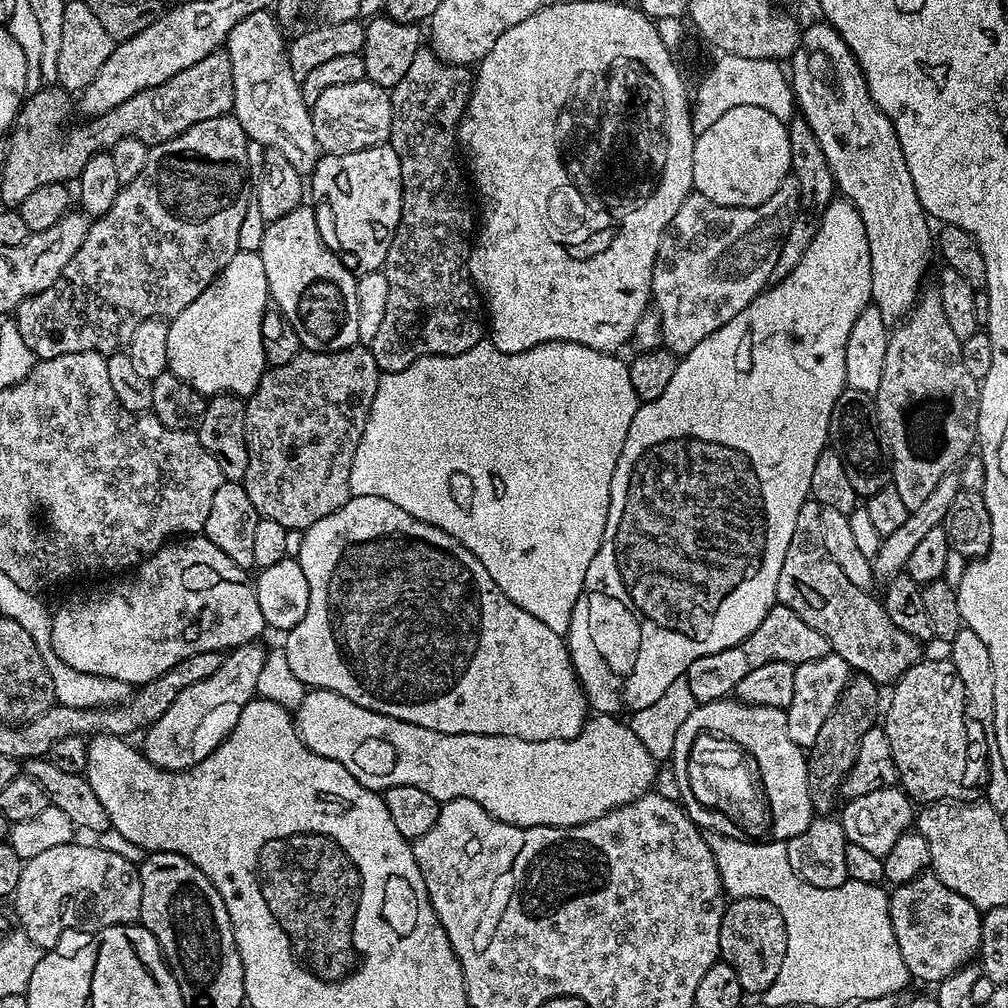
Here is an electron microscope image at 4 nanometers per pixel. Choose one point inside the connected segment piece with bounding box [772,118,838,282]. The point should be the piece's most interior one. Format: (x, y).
(816, 186)

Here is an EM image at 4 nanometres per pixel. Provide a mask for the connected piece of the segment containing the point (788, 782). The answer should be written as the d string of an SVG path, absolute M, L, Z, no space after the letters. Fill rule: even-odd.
M725 698L697 706L690 714L688 724L694 726L699 720L713 720L717 733L740 744L757 760L766 794L770 796L771 839L787 842L802 834L802 830L806 830L814 818L808 785L808 757L805 749L796 745L794 738L790 738L787 711L774 706L746 704L736 698Z

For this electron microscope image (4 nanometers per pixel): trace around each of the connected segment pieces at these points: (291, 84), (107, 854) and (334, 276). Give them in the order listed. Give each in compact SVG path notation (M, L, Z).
M268 10L247 15L246 18L242 18L242 22L238 22L238 26L234 26L234 30L230 30L226 51L234 74L232 112L244 133L248 135L249 141L282 154L286 157L286 162L290 162L290 166L294 166L294 170L298 170L301 176L308 178L316 169L316 161L320 159L322 153L314 138L314 122L310 106L302 98L300 81L294 78L294 70L290 70L286 36L284 40L283 35L285 36L285 33L277 24L275 15Z
M73 842L66 846L53 846L51 850L45 850L43 854L38 854L35 858L24 861L22 866L22 878L18 878L18 886L14 893L14 901L16 900L16 916L20 919L18 928L25 931L30 940L36 942L38 946L45 950L52 950L57 947L56 944L60 940L63 932L88 932L84 934L95 934L102 928L110 926L118 926L119 924L135 924L139 921L140 911L142 910L142 878L140 877L140 869L137 865L130 863L126 858L122 858L122 854L114 854L110 850L92 844L80 844L81 842Z
M302 202L296 207L294 210L290 210L290 214L284 214L282 218L278 218L277 220L271 221L267 225L268 228L264 232L264 237L260 240L260 245L258 245L258 251L260 253L260 257L262 258L262 266L266 269L266 282L268 283L268 294L271 300L271 303L275 305L275 307L280 309L281 314L286 317L286 319L290 322L290 326L294 326L294 334L298 334L298 338L300 339L300 347L301 349L307 350L309 352L337 352L338 350L346 350L347 348L355 348L357 347L358 341L359 341L359 334L358 334L358 297L357 293L358 290L356 289L357 284L357 277L354 275L351 268L348 267L347 263L333 249L330 247L328 249L328 244L326 241L324 241L324 236L322 233L320 233L320 224L318 221L316 221L316 212L314 209L311 208L310 205L308 205L308 202Z

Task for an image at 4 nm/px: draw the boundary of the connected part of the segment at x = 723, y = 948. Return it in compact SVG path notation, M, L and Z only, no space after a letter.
M738 898L724 909L722 930L718 934L720 960L734 966L738 982L746 994L762 994L778 978L782 958L786 958L786 922L778 914L778 906L770 906L766 898Z

